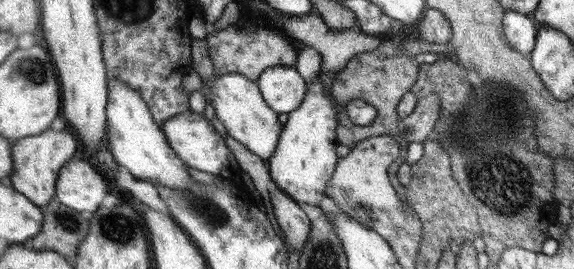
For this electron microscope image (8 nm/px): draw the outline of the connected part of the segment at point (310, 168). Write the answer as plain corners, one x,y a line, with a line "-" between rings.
321,75
307,85
307,95
303,103
295,112
289,113
284,124
277,153
266,161
269,175
278,189
297,203
317,207
327,195
328,181
336,171
336,163
340,159
336,149
342,143
336,134
339,117
336,101
332,100
332,92
324,88
325,82
321,80

